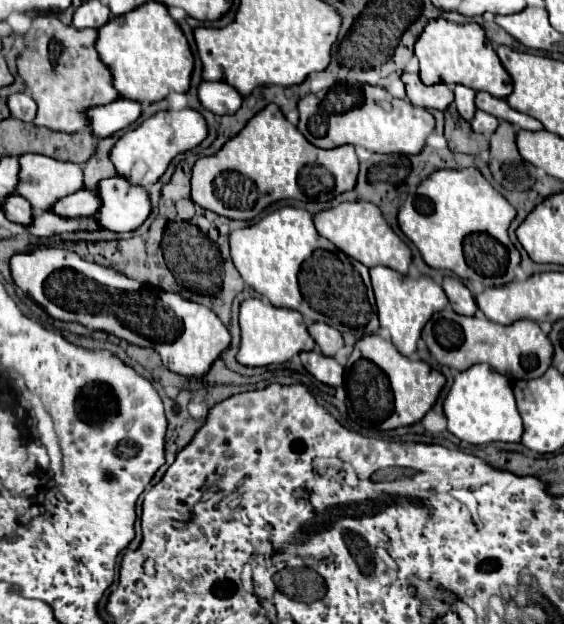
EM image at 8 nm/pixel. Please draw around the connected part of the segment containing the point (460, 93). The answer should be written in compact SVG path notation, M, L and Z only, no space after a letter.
M454 86L454 94L456 94L456 108L458 108L458 112L466 118L466 120L472 120L472 114L474 114L474 110L476 110L476 106L474 106L474 90L472 88L466 88L466 86Z

